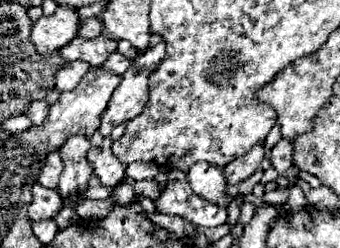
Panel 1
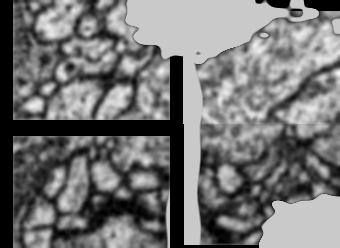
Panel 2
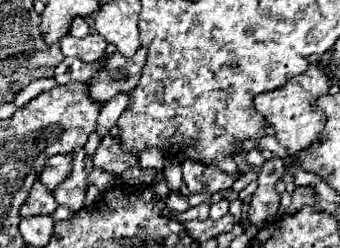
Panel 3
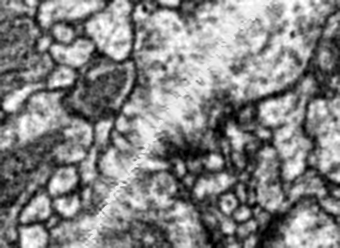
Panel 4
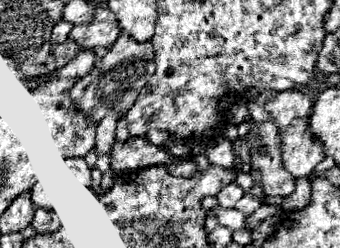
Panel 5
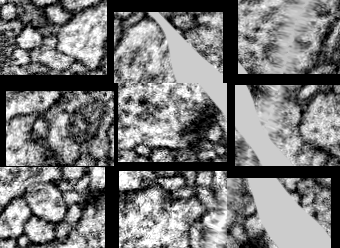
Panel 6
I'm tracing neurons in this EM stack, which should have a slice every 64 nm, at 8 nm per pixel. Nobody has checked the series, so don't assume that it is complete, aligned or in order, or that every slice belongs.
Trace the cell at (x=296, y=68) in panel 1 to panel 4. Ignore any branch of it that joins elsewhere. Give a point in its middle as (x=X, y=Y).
(x=286, y=115)

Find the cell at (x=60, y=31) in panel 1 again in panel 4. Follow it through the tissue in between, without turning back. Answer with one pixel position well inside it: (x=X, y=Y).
(x=66, y=9)

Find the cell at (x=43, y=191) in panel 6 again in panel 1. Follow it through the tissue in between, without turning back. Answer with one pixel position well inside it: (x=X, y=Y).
(x=54, y=167)

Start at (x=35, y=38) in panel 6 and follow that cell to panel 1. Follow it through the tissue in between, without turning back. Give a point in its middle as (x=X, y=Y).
(x=93, y=27)

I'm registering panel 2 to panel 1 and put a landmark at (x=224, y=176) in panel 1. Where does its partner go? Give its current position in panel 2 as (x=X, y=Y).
(x=252, y=175)

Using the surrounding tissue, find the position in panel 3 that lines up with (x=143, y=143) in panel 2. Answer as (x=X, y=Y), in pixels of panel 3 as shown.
(x=147, y=130)

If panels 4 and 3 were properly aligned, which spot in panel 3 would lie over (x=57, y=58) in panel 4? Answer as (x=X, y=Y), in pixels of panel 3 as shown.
(x=64, y=52)

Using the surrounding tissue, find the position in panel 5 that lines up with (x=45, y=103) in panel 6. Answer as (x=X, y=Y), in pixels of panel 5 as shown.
(x=67, y=73)

